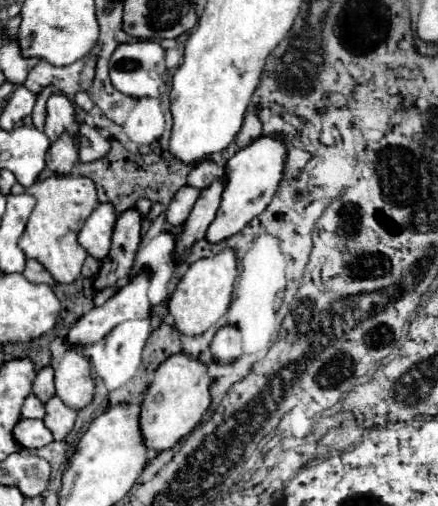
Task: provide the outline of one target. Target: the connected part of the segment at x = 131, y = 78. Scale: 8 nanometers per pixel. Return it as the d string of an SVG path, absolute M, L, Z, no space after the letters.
M137 40L133 44L119 44L109 60L109 76L113 86L133 98L159 98L159 86L163 84L165 74L165 50L159 42L153 40Z

